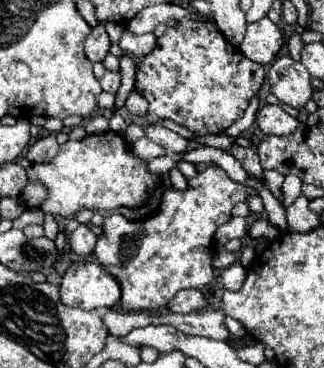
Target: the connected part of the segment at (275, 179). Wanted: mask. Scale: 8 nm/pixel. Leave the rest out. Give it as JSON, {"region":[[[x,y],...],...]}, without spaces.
{"region":[[[265,170],[263,172],[263,180],[267,184],[267,188],[273,192],[273,196],[277,200],[281,200],[281,186],[283,186],[283,176],[277,170]]]}

